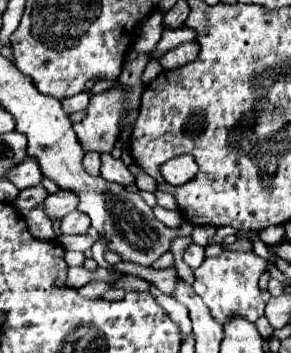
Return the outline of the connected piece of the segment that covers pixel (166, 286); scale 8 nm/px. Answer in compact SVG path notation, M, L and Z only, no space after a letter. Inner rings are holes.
M122 261L122 263L116 263L114 269L118 269L120 273L126 273L126 275L136 275L136 277L142 277L146 279L148 283L154 283L164 295L172 295L172 285L176 281L176 269L152 269L152 267L142 267L142 265L136 265L136 263L128 263L128 261Z

